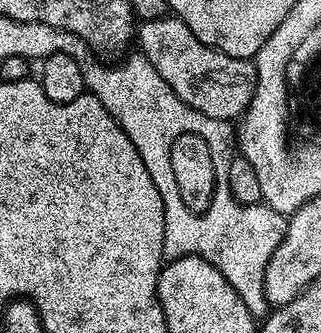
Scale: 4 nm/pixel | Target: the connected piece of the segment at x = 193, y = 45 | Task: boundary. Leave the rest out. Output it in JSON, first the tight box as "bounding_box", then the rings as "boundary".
{"bounding_box":[136,17,258,121],"boundary":[[[176,17],[147,19],[136,27],[137,50],[168,81],[170,88],[192,109],[204,113],[204,117],[216,117],[227,121],[237,120],[246,114],[246,107],[254,96],[258,75],[249,59],[228,57],[228,53],[204,45]]]}

